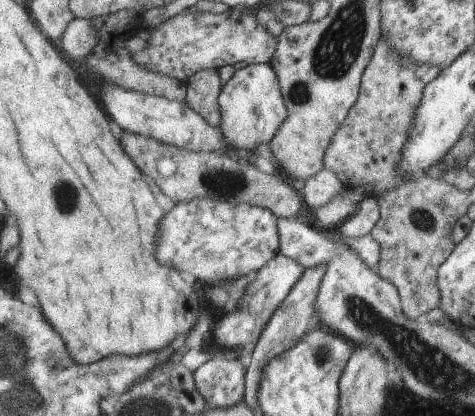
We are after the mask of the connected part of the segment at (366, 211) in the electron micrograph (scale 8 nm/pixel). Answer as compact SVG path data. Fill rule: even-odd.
M367 198L357 206L357 212L349 216L339 228L339 240L357 240L369 236L381 220L381 208L377 198Z

